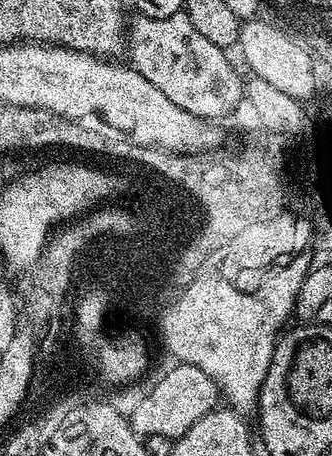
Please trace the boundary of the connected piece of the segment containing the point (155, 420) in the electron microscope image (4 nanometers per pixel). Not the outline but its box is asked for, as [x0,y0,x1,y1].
[130,362,221,440]

